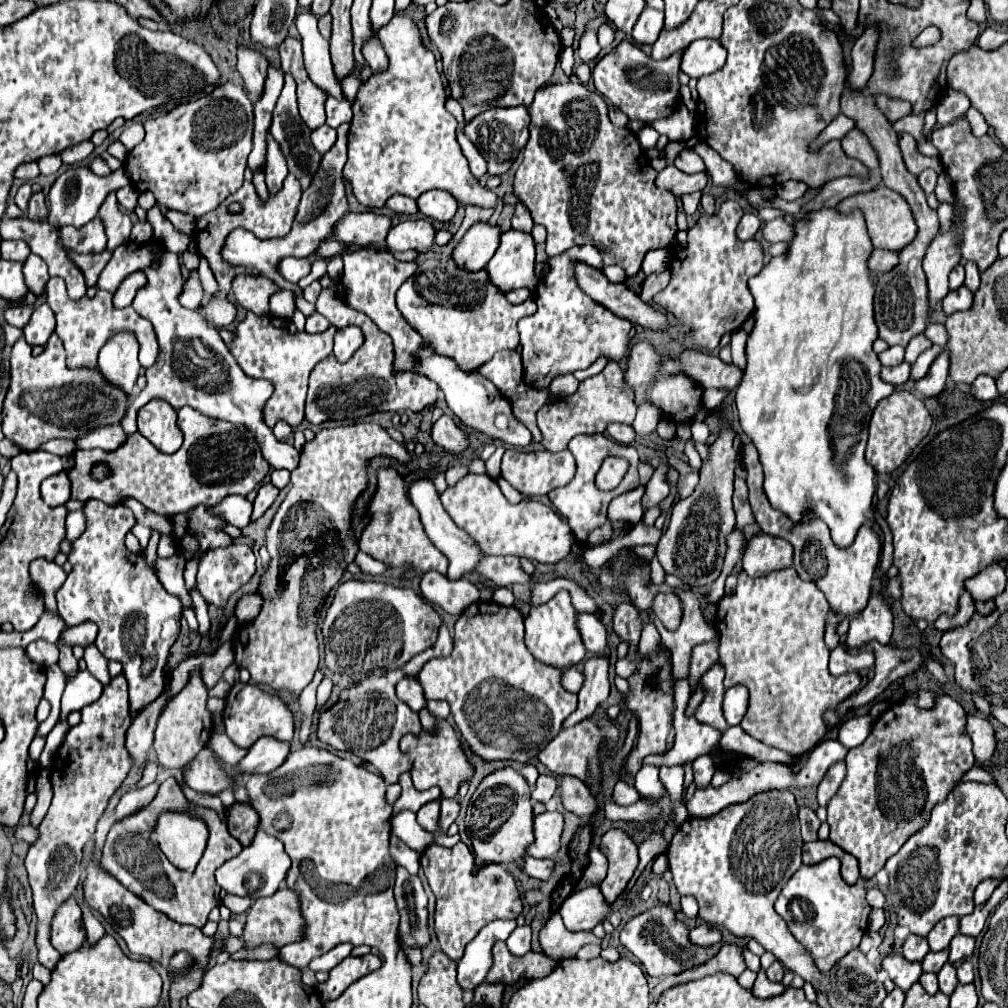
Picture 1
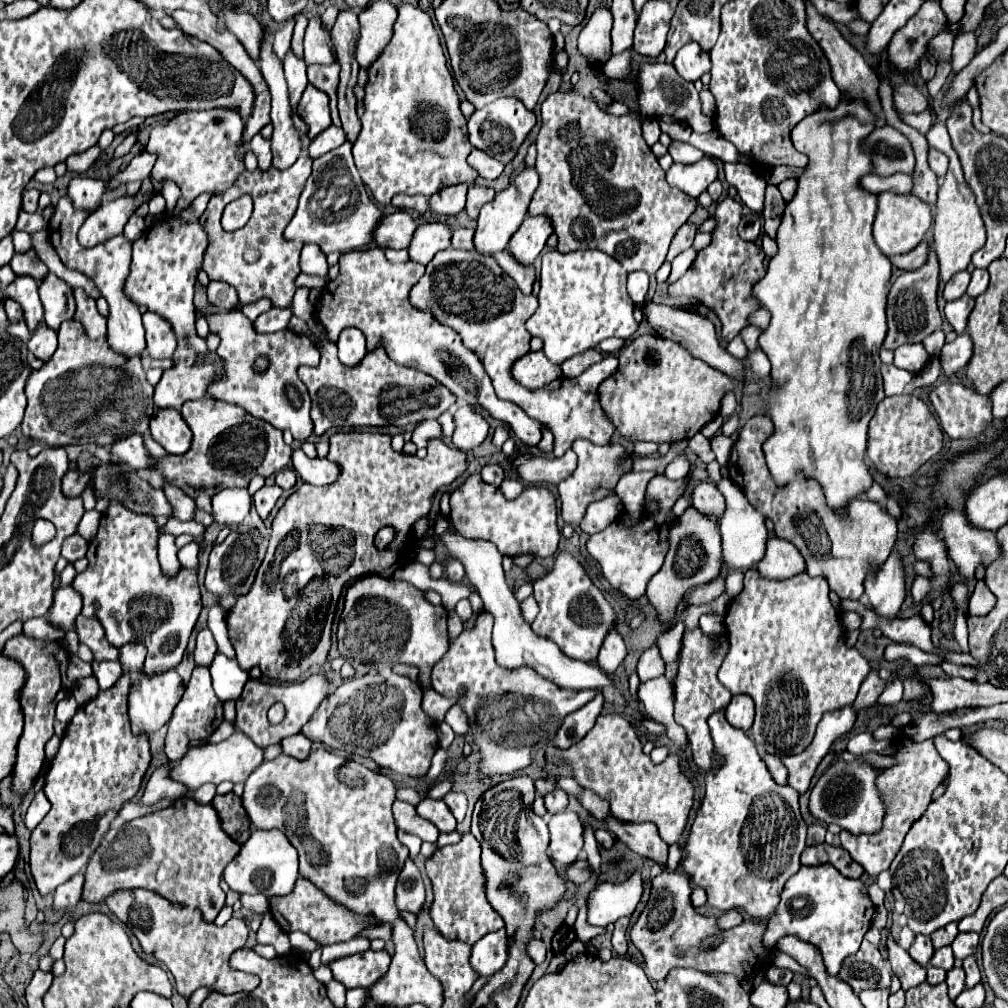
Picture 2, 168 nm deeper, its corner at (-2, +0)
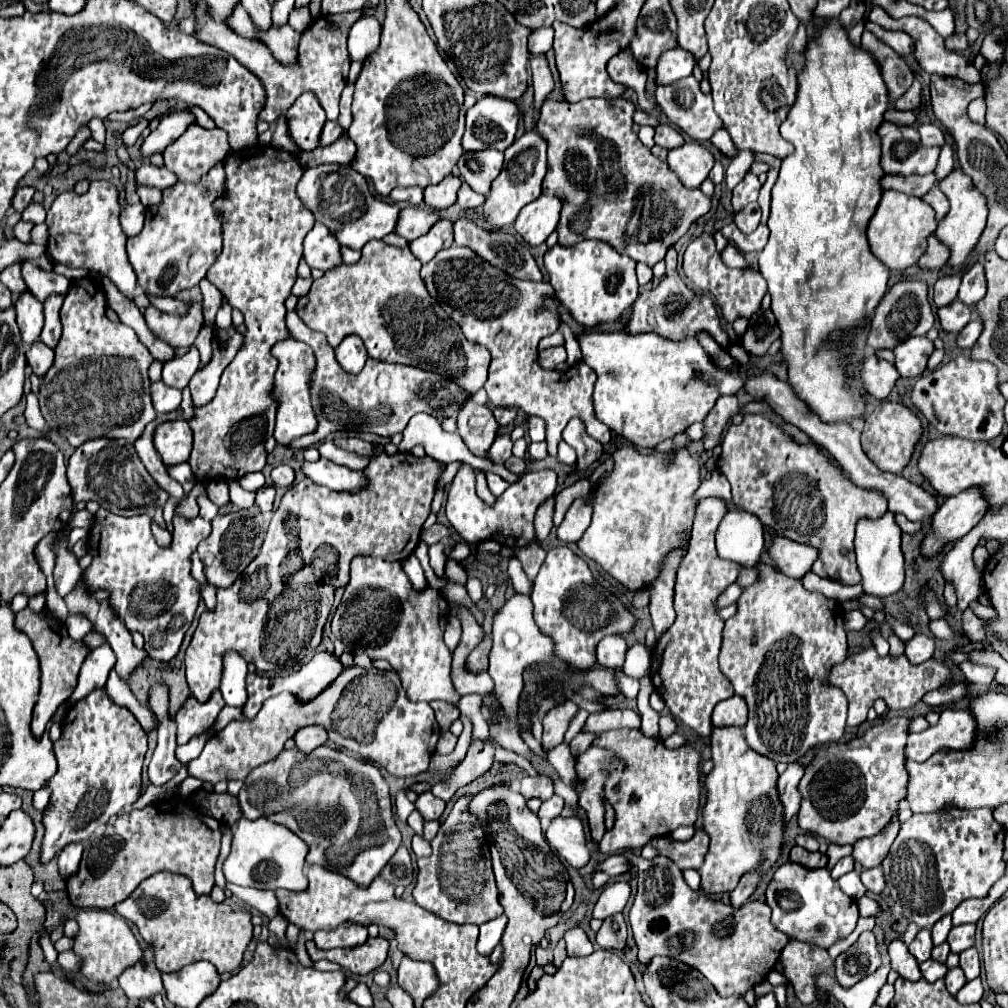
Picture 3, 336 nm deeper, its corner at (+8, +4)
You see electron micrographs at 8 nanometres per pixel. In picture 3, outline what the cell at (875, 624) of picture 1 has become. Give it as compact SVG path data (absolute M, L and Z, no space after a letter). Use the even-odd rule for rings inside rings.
M887 512L881 520L859 520L857 534L855 534L855 552L857 552L857 566L861 574L861 586L865 594L871 596L891 596L901 590L905 580L905 566L901 554L901 530L893 520L893 514Z

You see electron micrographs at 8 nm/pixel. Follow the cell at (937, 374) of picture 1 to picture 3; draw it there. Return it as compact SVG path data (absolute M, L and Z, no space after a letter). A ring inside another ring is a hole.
M973 314L971 322L959 332L959 336L957 336L957 346L959 346L961 350L971 348L971 346L977 342L979 334L981 334L981 318Z

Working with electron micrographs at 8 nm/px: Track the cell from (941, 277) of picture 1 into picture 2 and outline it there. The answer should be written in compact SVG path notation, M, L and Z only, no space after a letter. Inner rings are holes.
M939 122L935 124L927 134L925 134L929 146L935 146L943 154L949 156L949 170L945 176L945 182L939 190L939 200L935 206L935 224L933 224L933 234L935 234L935 252L941 264L941 282L951 280L953 274L965 270L971 262L973 252L977 252L985 244L985 224L979 212L979 206L975 202L975 194L971 192L969 184L965 182L963 168L959 164L959 158L951 146L949 134L945 130L945 124Z

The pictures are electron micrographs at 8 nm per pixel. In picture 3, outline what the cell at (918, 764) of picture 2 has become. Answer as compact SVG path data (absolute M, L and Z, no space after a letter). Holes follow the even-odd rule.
M893 814L891 822L879 834L871 838L861 838L853 844L853 854L851 854L853 860L863 864L863 868L879 866L887 856L897 832L899 832L899 820L897 820L897 814Z

